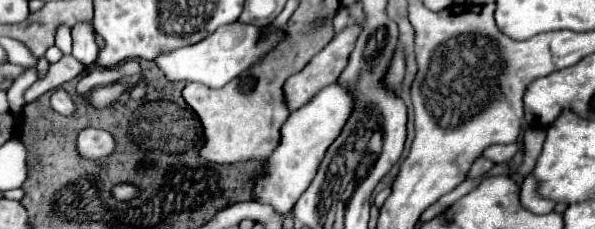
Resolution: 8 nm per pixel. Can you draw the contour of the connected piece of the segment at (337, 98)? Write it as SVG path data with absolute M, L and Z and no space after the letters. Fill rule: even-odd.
M329 84L303 108L295 110L281 128L279 148L275 148L275 152L267 158L267 176L259 180L259 188L255 188L255 200L261 204L271 204L277 212L289 212L287 206L291 204L293 208L299 196L309 188L329 144L339 136L351 110L353 100L339 84Z

